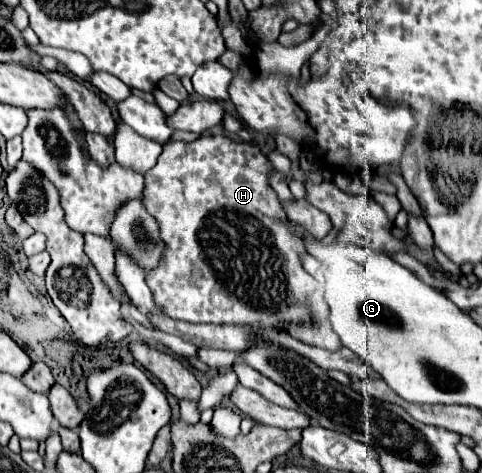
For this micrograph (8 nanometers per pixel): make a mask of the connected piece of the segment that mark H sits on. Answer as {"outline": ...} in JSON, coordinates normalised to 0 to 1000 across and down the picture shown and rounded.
{"outline":[[[467,283],[450,288],[413,288],[400,300],[353,298],[338,309],[338,321],[317,359],[301,364],[301,397],[297,397],[297,436],[330,474],[330,503],[342,512],[342,529],[334,537],[334,554],[326,567],[305,575],[305,605],[317,617],[317,638],[355,672],[405,681],[405,685],[546,685],[554,693],[579,693],[583,685],[645,685],[654,677],[643,651],[656,615],[656,588],[633,575],[624,562],[624,541],[633,537],[633,520],[624,503],[600,482],[600,461],[579,427],[571,402],[558,393],[558,368],[566,364],[566,347],[558,334],[521,300],[488,300]]]}

